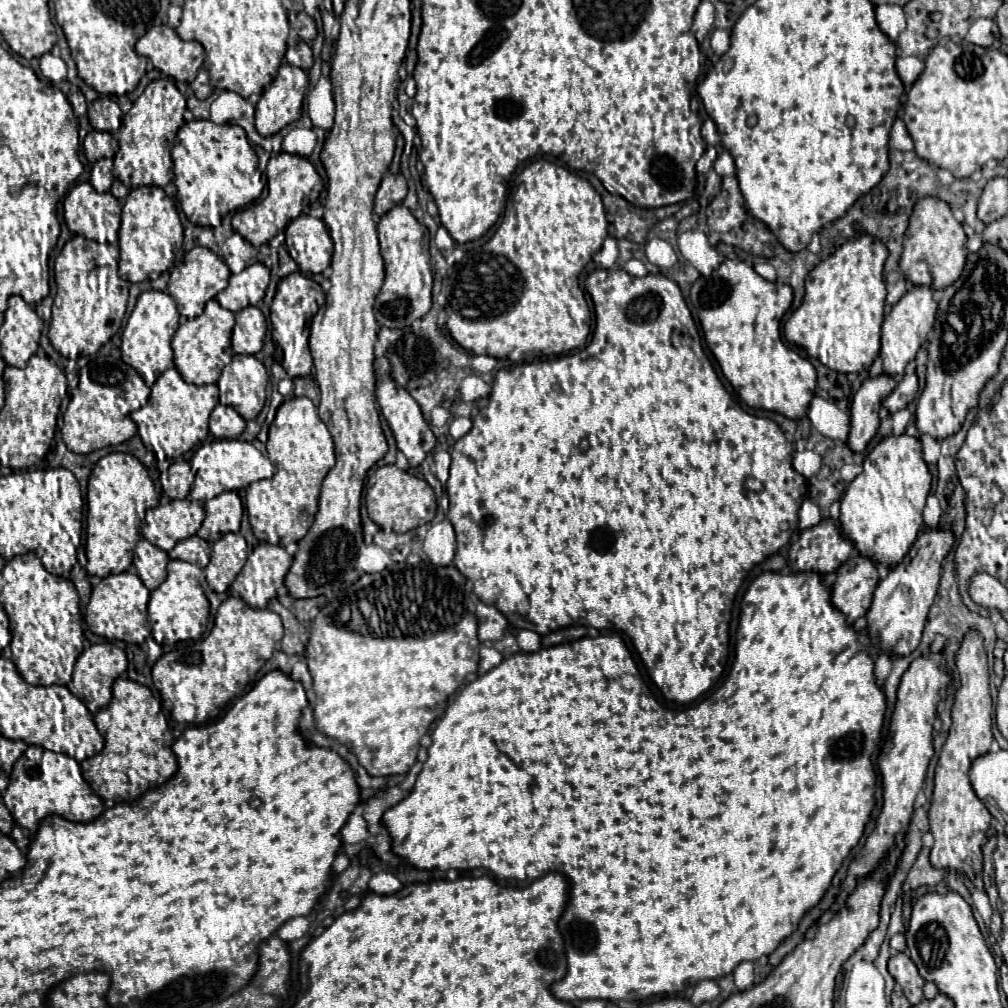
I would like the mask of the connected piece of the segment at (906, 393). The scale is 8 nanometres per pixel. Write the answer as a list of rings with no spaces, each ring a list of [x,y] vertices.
[[[904,374],[904,378],[896,384],[896,388],[892,390],[892,394],[884,400],[884,408],[892,414],[896,410],[906,408],[918,392],[918,378],[916,374]]]

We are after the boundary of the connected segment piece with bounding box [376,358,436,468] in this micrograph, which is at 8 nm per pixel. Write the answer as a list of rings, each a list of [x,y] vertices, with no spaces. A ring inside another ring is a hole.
[[[378,358],[376,360],[376,374],[378,374],[378,386],[376,386],[376,398],[380,402],[380,412],[386,418],[394,438],[396,438],[396,448],[408,458],[410,468],[416,468],[424,462],[426,454],[434,448],[436,438],[430,430],[430,426],[426,424],[426,420],[422,418],[420,406],[416,404],[416,400],[412,400],[412,396],[408,396],[408,392],[404,392],[404,388],[400,388],[396,384],[396,380],[392,380],[390,376],[390,364],[386,358]]]

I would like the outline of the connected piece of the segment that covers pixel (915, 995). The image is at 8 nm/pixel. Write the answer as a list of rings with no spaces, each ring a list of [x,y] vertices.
[[[896,952],[890,962],[888,962],[888,972],[894,976],[894,980],[900,984],[902,992],[906,994],[910,1004],[918,1004],[924,994],[922,994],[922,986],[924,986],[924,978],[918,974],[916,964],[910,960],[908,954],[904,952]]]

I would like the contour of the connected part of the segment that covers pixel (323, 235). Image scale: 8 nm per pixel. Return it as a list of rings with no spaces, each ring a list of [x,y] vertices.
[[[298,216],[286,228],[288,248],[300,270],[306,274],[320,274],[330,266],[334,244],[326,224],[320,218]]]

